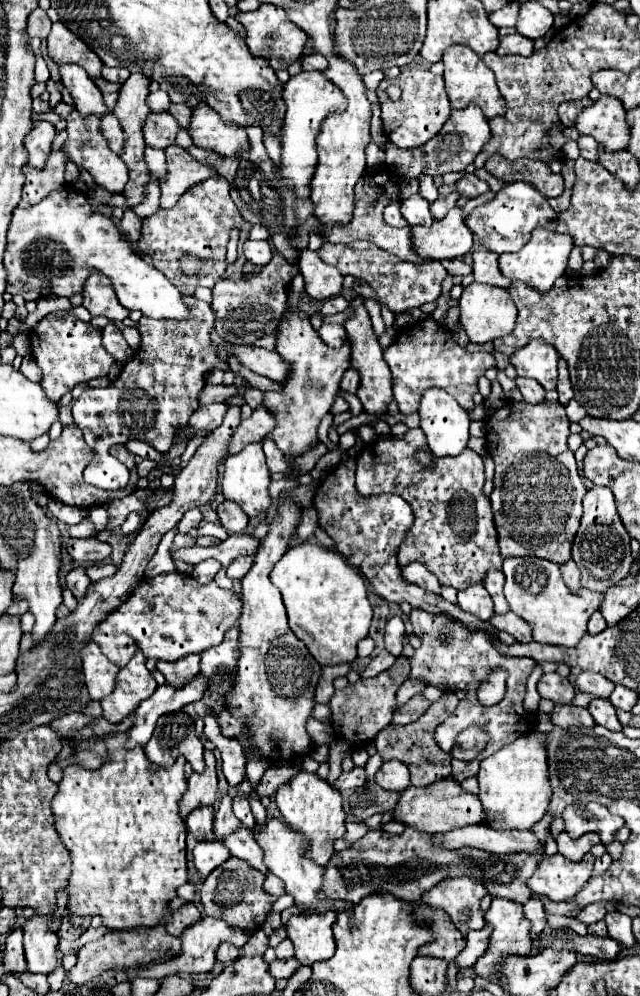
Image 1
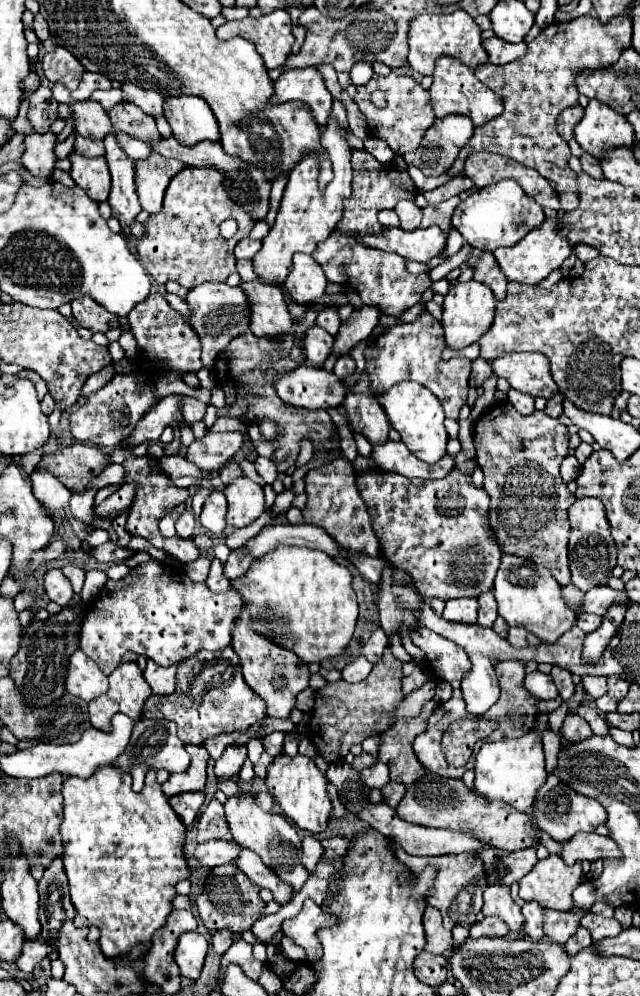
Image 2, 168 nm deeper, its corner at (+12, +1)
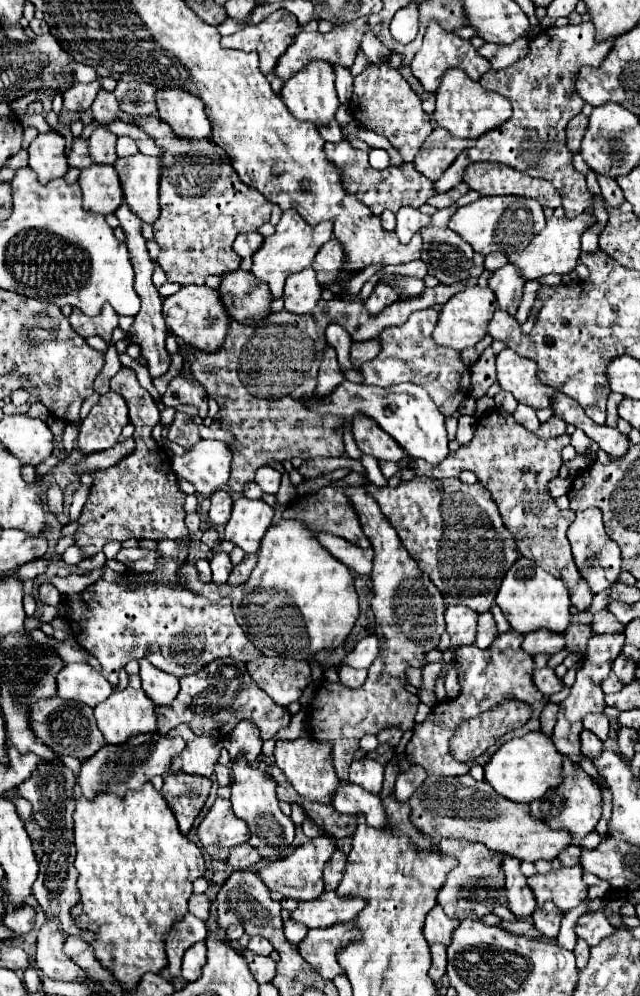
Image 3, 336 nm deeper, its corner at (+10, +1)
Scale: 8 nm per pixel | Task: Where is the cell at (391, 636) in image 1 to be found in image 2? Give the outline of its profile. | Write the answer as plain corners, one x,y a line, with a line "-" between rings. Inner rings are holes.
375,629
373,635
369,637
369,641
363,645
361,655
363,655
367,661
377,663
377,661
381,659
381,655
383,655
385,645
387,645
387,635
383,633
383,629

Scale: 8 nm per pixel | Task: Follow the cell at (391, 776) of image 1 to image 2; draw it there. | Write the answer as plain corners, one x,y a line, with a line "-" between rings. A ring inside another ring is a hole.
377,761
377,763
373,763
371,767
363,769
363,771
359,773
359,777
361,777
361,781
363,781
369,789
381,789
383,785
389,783
389,769
387,769
385,763

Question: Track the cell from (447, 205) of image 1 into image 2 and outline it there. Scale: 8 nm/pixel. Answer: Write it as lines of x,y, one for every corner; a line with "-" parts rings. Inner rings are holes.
451,197
443,203
437,203
437,205
429,205
423,209
423,221
421,221
421,227
431,227
431,225
437,225
439,229
443,229
443,233
449,233
451,231
451,215
455,211
455,207
461,203
459,197

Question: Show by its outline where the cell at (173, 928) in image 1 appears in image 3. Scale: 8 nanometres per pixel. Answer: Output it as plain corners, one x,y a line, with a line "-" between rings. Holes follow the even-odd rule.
187,913
181,921
177,921
165,941
165,951
169,959
169,979
181,979
181,959
183,953
197,941
207,937
205,923
197,919
193,913

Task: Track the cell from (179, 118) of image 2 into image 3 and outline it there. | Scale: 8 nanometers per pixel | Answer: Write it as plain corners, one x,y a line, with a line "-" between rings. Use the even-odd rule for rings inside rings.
181,89
157,91
159,119
165,121
175,135
185,139
209,139
211,121
203,111
203,101

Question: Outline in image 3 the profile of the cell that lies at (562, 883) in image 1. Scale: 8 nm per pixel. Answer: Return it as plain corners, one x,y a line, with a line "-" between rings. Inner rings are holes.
579,865
561,867
545,875
535,873
527,877
527,883
537,899
537,905
553,901
563,913
577,907
587,897
587,885
583,883
583,869

